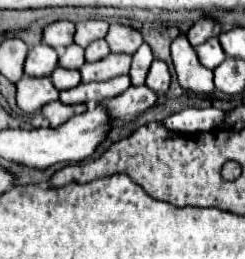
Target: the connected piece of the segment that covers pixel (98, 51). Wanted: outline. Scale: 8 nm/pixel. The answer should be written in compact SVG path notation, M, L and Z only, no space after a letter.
M101 38L101 40L97 40L97 42L91 42L91 44L85 48L85 58L87 58L89 62L97 62L97 60L105 58L109 52L111 52L111 50L109 50L107 42Z

